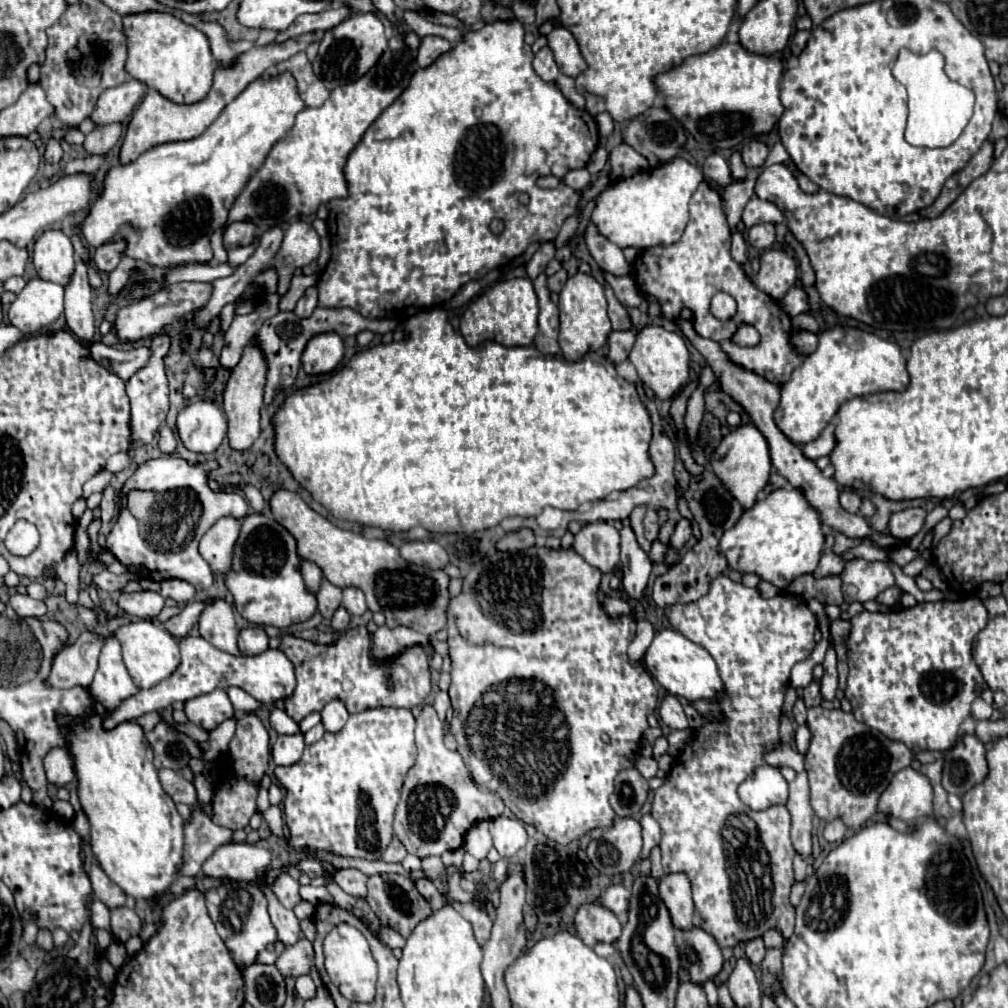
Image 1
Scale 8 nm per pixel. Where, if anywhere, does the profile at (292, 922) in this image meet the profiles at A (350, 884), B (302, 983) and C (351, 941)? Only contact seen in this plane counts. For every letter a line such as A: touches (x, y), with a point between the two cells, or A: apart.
A: apart
B: apart
C: apart

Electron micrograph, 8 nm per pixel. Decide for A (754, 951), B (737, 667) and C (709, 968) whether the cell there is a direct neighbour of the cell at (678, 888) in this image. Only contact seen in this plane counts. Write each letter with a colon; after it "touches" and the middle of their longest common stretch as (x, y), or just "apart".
A: apart
B: touches (691, 891)
C: touches (686, 930)

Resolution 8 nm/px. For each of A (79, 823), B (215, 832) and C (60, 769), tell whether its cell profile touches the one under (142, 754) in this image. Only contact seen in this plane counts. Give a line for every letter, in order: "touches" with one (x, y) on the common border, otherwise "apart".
A: touches (88, 821)
B: touches (183, 849)
C: touches (74, 762)

